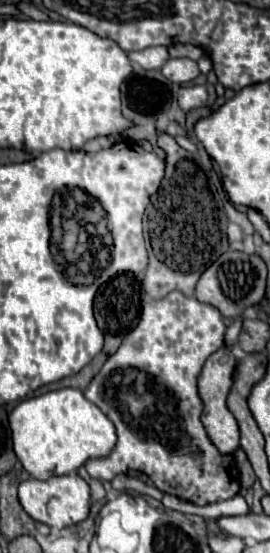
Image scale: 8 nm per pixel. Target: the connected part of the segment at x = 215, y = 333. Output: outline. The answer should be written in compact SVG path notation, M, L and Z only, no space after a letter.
M178 290L170 292L168 296L164 296L164 298L160 298L160 300L148 298L148 300L142 304L142 316L140 316L138 326L124 338L124 342L122 342L122 346L118 348L118 352L114 352L114 354L106 360L106 364L102 366L102 370L94 376L94 380L90 382L90 386L88 386L86 392L84 392L84 396L86 396L90 402L94 402L94 404L114 422L116 432L118 432L118 442L116 442L116 446L114 446L114 450L112 450L110 456L106 456L106 458L102 458L102 460L88 460L88 462L86 462L86 470L88 470L88 474L90 474L92 478L110 482L110 480L112 480L114 476L118 476L118 474L130 474L130 476L140 478L140 480L146 482L148 486L154 486L154 488L158 488L158 490L164 492L164 494L178 496L178 498L182 498L182 500L186 500L186 502L192 502L194 506L216 504L216 502L234 498L234 496L240 492L240 476L238 476L238 466L236 466L234 456L232 456L232 454L222 454L222 452L214 446L214 442L210 442L210 436L206 434L206 428L202 426L200 416L202 416L204 404L202 404L202 400L200 400L198 384L196 384L198 374L200 374L200 370L202 370L206 358L208 358L212 352L216 352L216 350L224 344L224 336L226 336L226 324L224 324L224 320L222 320L222 314L218 314L218 310L216 310L214 306L202 304L202 302L198 302L196 298L188 298L188 296L184 296L182 292L178 292Z

